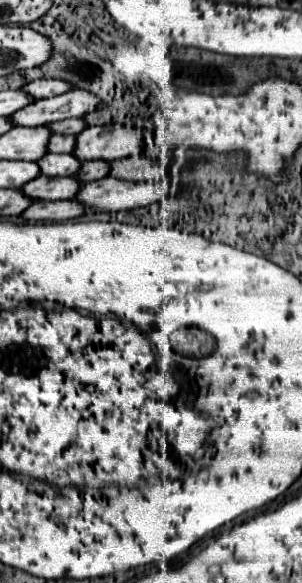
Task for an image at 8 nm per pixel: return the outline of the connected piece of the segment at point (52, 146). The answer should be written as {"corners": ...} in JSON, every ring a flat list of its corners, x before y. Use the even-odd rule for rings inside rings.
{"corners":[[52,135,52,141,48,143,50,153,72,153,74,149,76,149,74,135]]}

